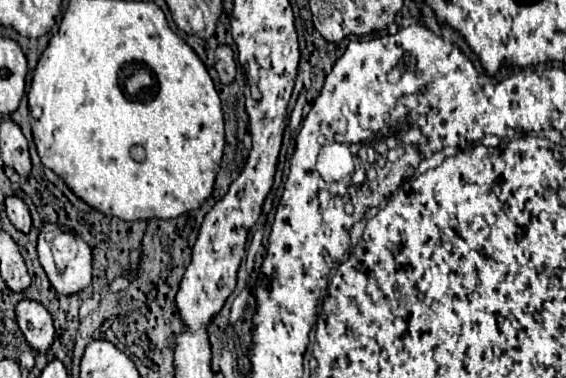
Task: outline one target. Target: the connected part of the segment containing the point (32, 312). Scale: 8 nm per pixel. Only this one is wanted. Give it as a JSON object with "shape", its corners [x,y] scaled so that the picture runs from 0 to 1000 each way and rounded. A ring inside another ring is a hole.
{"shape":[[[49,788],[35,794],[28,810],[28,841],[39,884],[46,889],[49,910],[60,926],[81,931],[92,915],[92,899],[95,899],[92,836],[71,799],[49,794]]]}

